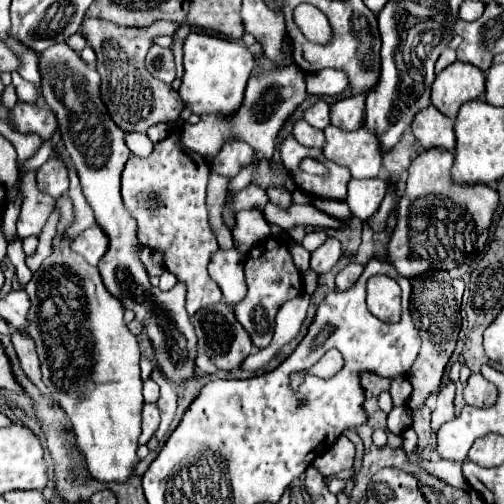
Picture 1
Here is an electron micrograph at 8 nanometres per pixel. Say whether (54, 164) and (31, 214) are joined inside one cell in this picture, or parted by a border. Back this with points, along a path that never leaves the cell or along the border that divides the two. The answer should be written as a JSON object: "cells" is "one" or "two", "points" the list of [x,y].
{"cells":"two","points":[[37,171],[37,190],[50,195],[50,197],[53,197],[55,200]]}

